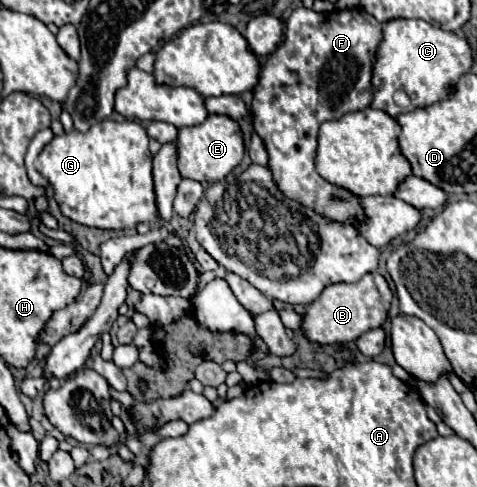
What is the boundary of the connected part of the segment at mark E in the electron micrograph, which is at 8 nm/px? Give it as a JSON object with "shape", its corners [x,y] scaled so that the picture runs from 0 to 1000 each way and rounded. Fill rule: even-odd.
{"shape":[[[436,234],[436,242],[415,259],[394,259],[373,267],[373,345],[382,361],[415,370],[423,378],[444,378],[470,370],[512,320],[512,275],[503,255],[470,234]]]}

